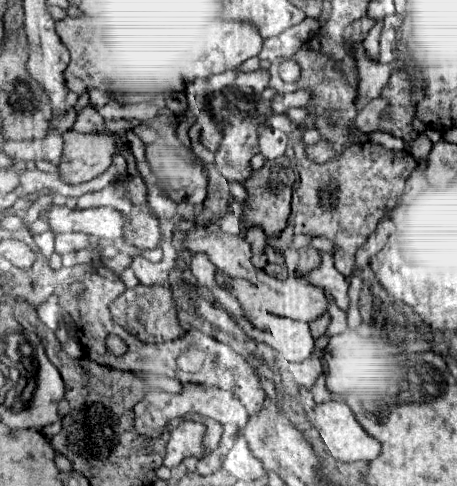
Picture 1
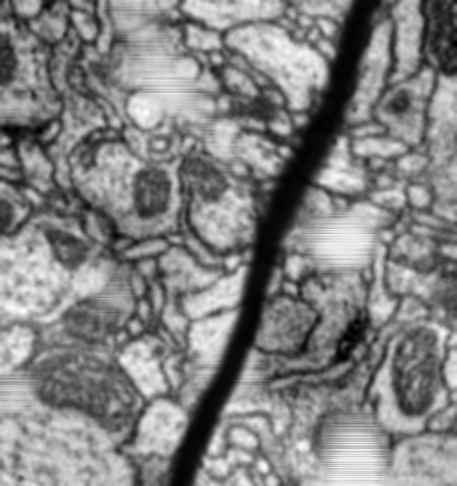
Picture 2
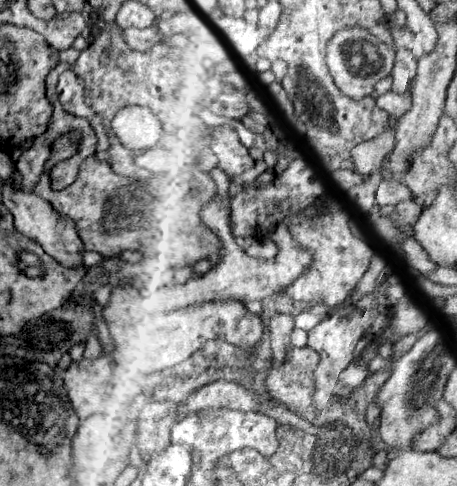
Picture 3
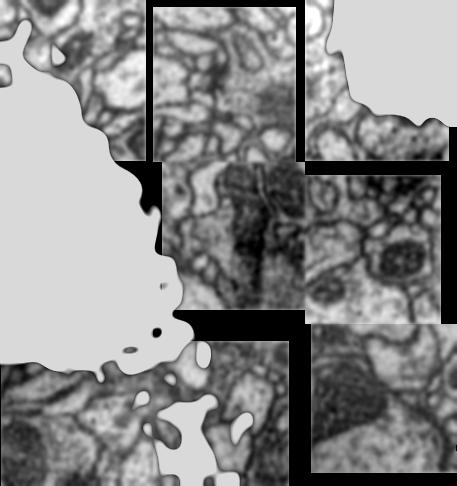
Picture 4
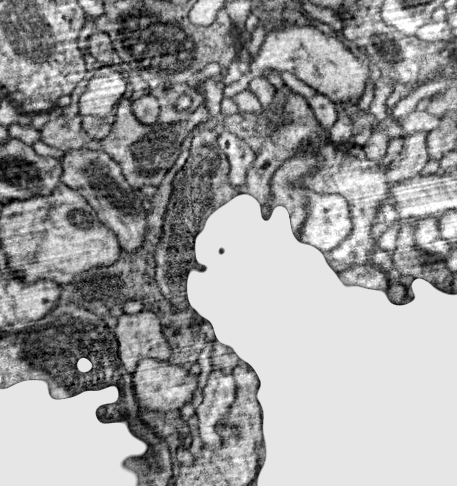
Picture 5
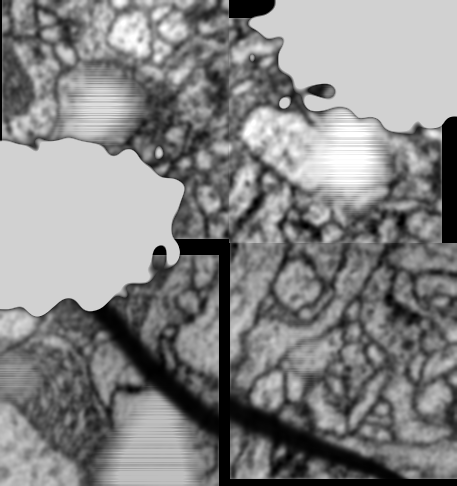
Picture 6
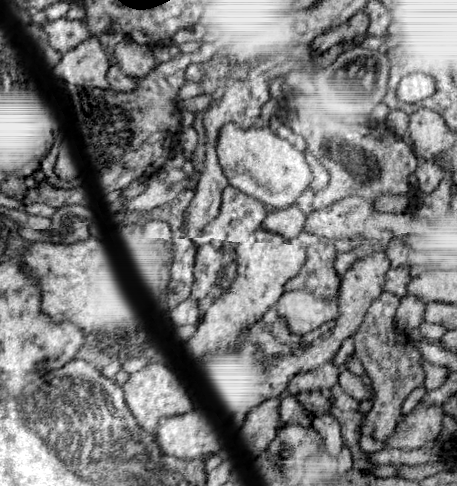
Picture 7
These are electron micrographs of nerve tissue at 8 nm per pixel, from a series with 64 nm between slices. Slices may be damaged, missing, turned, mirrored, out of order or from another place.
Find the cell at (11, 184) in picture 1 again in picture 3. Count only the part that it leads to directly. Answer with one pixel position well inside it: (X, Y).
(417, 257)

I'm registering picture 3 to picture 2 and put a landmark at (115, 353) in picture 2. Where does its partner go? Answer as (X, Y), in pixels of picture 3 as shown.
(58, 366)

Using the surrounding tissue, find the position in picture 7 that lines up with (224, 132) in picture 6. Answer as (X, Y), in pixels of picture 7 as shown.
(180, 163)

